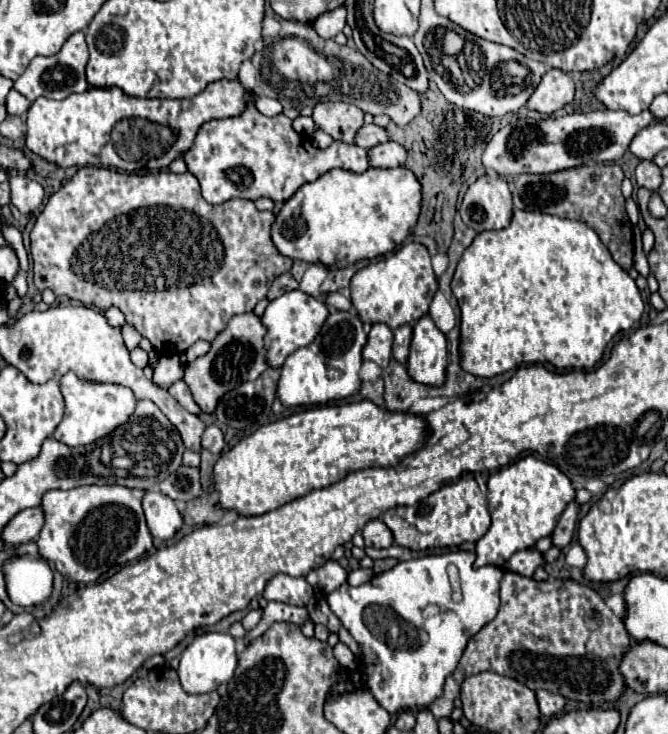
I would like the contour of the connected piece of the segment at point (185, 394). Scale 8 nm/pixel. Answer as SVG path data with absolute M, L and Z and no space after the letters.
M176 381L168 391L170 391L170 395L172 395L186 411L190 411L190 413L194 413L194 415L200 415L200 413L202 413L200 407L194 403L192 393L190 393L190 389L188 389L188 385L186 385L184 381Z

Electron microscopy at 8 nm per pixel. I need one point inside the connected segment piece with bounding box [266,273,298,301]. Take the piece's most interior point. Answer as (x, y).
(284, 283)

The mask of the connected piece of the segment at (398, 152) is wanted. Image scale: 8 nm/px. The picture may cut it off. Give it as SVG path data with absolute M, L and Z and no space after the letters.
M386 141L382 145L376 145L370 149L368 153L368 163L370 167L378 167L378 169L390 169L390 167L400 167L406 161L406 151L394 143L394 141Z

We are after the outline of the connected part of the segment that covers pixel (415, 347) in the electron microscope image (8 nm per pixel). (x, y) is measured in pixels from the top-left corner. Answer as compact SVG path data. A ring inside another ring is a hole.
M428 315L418 319L418 323L414 325L406 369L412 381L422 385L442 387L446 381L448 341Z

